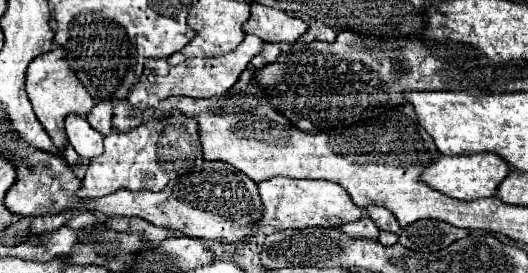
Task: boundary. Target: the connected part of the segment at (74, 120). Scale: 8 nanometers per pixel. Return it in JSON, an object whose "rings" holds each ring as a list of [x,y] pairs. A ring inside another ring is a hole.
{"rings":[[[68,115],[66,135],[80,157],[92,159],[103,152],[102,135],[96,129],[92,129],[90,123],[82,119],[82,115]]]}

